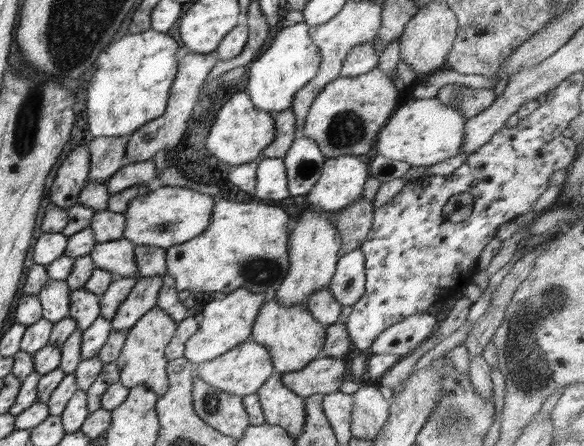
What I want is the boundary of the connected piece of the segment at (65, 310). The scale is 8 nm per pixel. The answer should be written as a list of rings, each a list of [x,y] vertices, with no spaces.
[[[49,279],[37,295],[43,308],[43,318],[55,324],[69,317],[70,288],[64,280]]]

